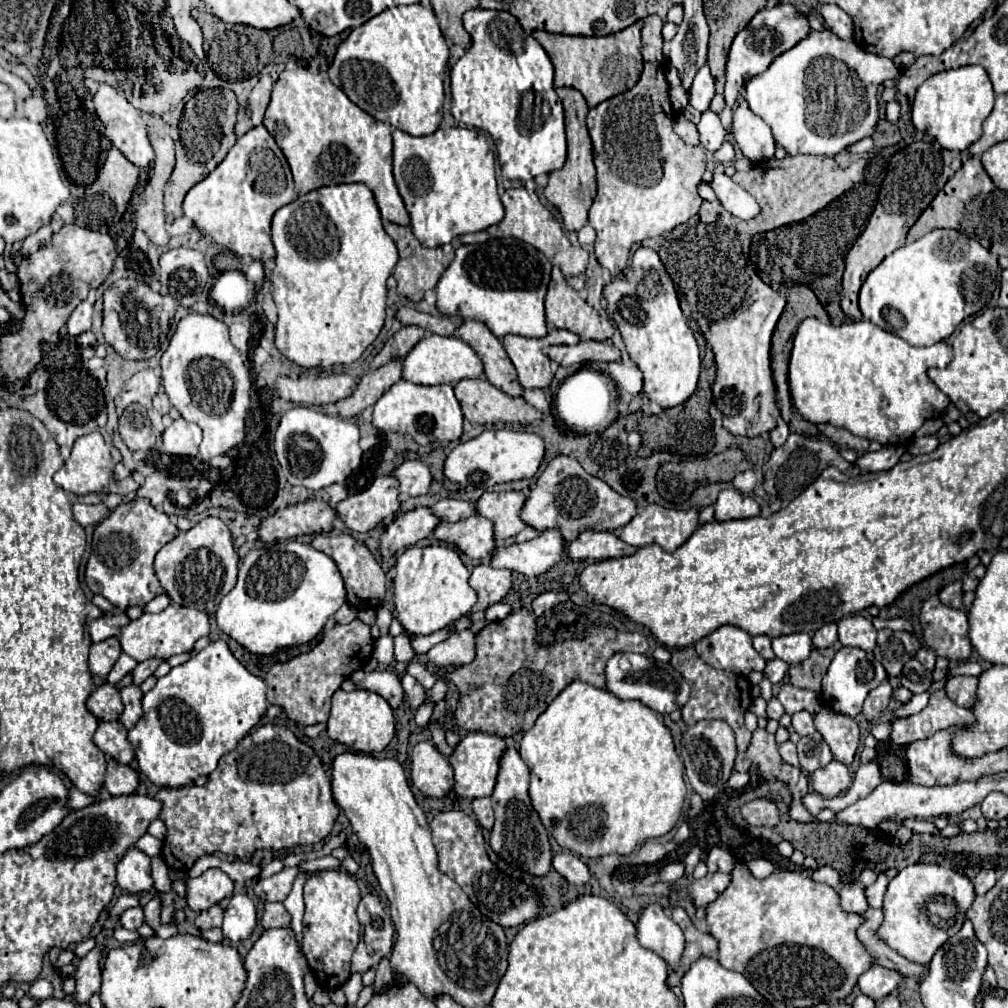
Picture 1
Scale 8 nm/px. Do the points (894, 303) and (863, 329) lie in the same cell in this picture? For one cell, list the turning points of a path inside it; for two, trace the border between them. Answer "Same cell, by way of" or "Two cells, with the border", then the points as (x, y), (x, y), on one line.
Two cells, with the border (863, 319), (870, 320), (870, 322), (876, 324), (878, 328), (886, 330), (886, 332), (896, 334), (896, 336), (906, 340), (912, 346), (929, 346)

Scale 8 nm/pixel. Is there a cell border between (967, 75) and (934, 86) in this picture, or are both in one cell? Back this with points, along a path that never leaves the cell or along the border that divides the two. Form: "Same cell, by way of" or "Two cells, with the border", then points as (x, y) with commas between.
Same cell, by way of (949, 79)

